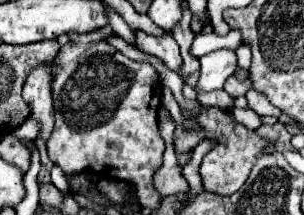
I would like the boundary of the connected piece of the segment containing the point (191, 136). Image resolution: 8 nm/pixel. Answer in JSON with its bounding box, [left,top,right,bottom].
[175,107,275,195]

